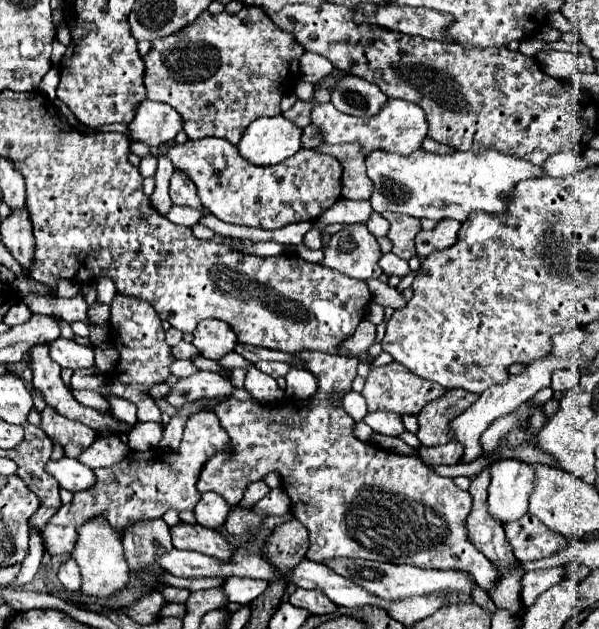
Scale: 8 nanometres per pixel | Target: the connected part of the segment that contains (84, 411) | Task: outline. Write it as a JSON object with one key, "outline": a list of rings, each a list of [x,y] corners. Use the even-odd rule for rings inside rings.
{"outline":[[[38,345],[38,347],[32,347],[32,349],[30,349],[30,353],[32,353],[32,363],[30,363],[30,367],[32,367],[32,371],[34,371],[32,389],[34,389],[34,391],[38,391],[38,393],[42,395],[42,399],[46,401],[46,405],[48,405],[48,407],[54,407],[54,411],[58,411],[58,413],[60,413],[60,415],[64,415],[64,417],[70,417],[70,419],[74,419],[74,421],[86,423],[86,425],[88,425],[88,427],[92,427],[92,429],[110,427],[110,429],[114,429],[114,431],[120,431],[122,435],[126,435],[126,433],[128,433],[130,425],[126,425],[126,423],[122,423],[122,421],[118,421],[118,419],[114,419],[114,417],[110,417],[110,415],[104,415],[104,413],[100,413],[100,411],[96,411],[96,409],[84,407],[84,405],[80,405],[80,403],[72,397],[70,387],[66,387],[66,385],[64,385],[64,381],[62,381],[62,377],[60,377],[60,371],[62,371],[62,369],[60,369],[60,367],[58,367],[58,363],[54,363],[54,361],[50,359],[50,355],[48,355],[48,345]]]}

